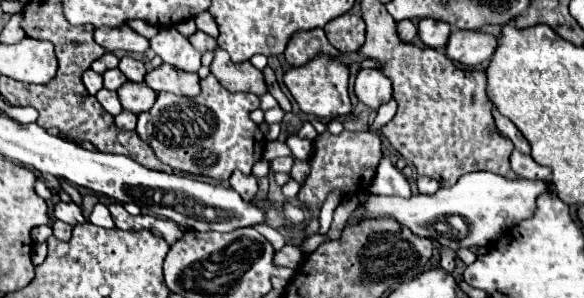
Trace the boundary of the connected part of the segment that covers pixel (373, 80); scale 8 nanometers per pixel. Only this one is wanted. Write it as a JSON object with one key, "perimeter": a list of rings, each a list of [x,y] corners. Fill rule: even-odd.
{"perimeter":[[[366,68],[358,72],[354,92],[360,102],[364,102],[368,108],[378,110],[392,98],[392,84],[390,78],[384,76],[380,70]]]}

